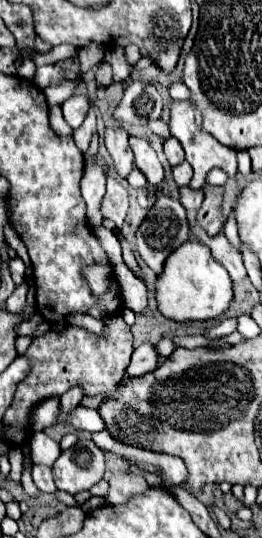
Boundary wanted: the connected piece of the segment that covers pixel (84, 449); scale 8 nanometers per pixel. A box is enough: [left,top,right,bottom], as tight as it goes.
[53,439,105,495]

